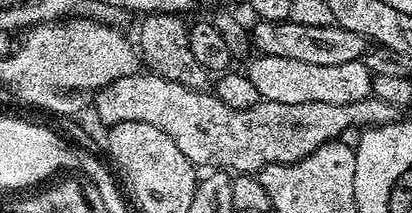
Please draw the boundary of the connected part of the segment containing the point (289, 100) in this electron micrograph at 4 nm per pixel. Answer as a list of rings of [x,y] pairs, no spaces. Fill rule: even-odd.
[[[258,54],[247,63],[247,74],[255,89],[259,89],[262,100],[266,103],[279,101],[283,105],[303,105],[311,101],[327,101],[327,105],[351,105],[363,101],[373,94],[372,81],[374,74],[361,59],[347,61],[347,65],[307,65],[304,61],[291,61],[291,57],[271,57]]]

